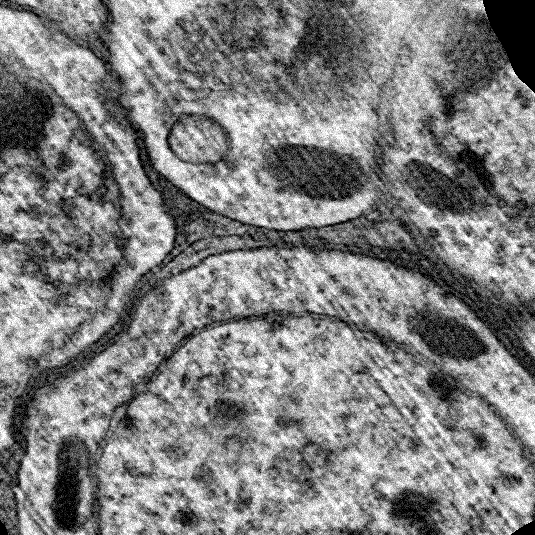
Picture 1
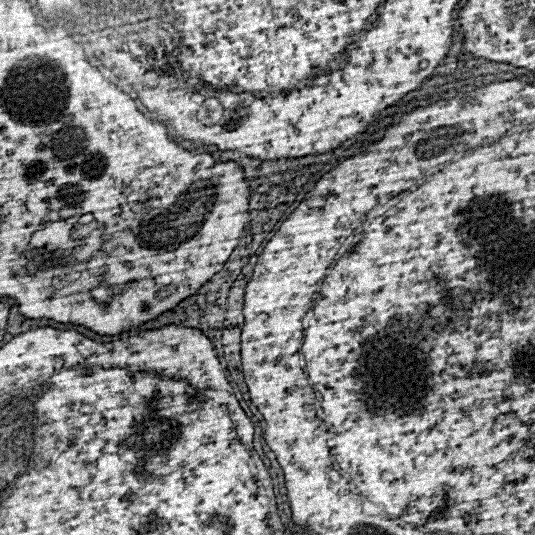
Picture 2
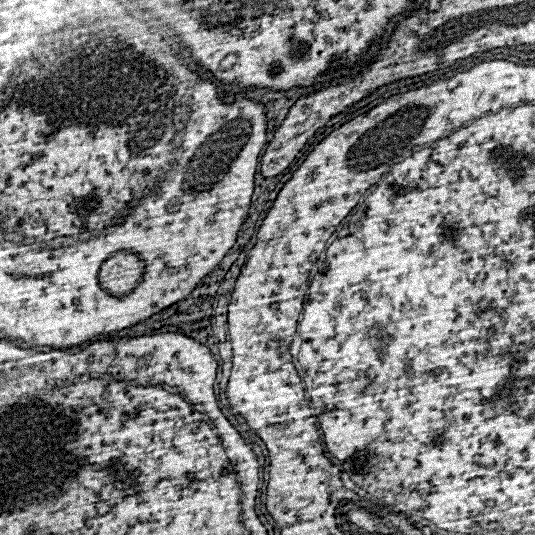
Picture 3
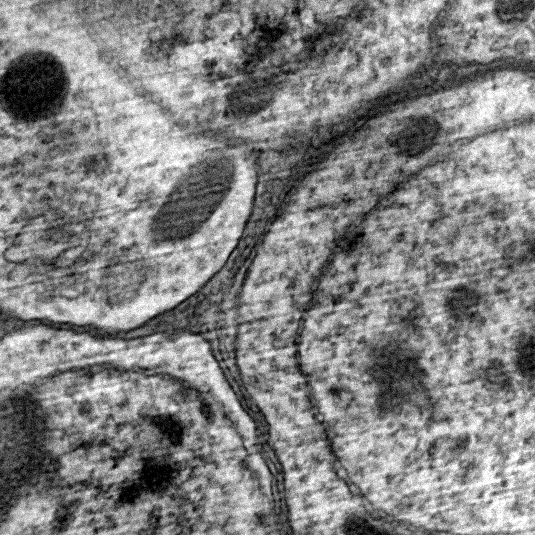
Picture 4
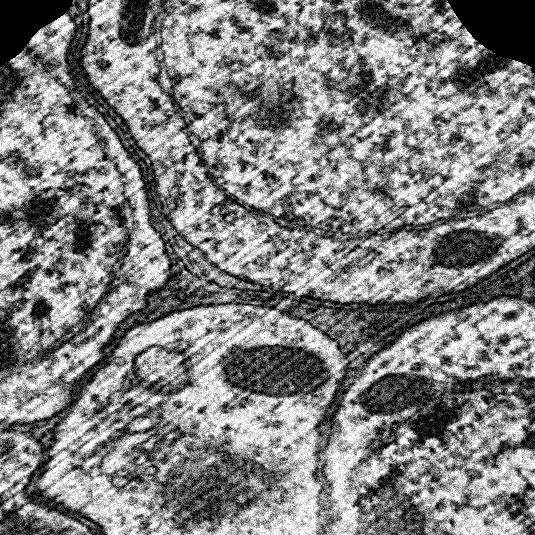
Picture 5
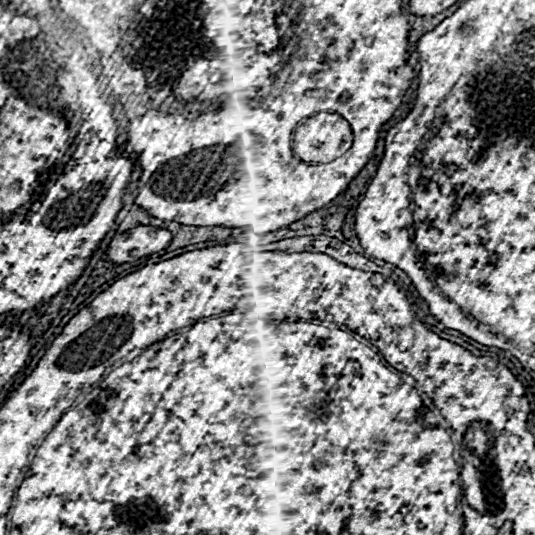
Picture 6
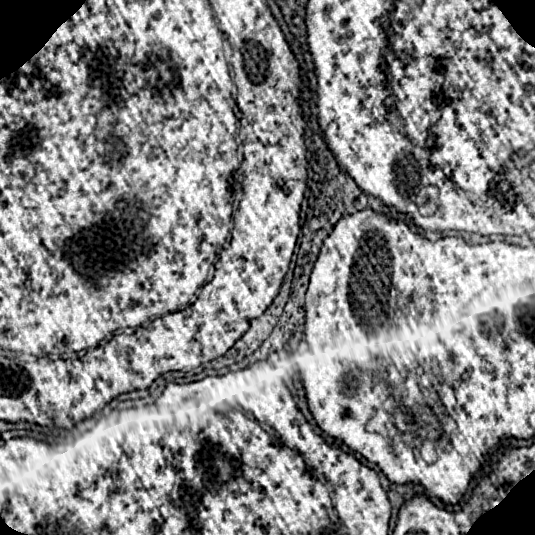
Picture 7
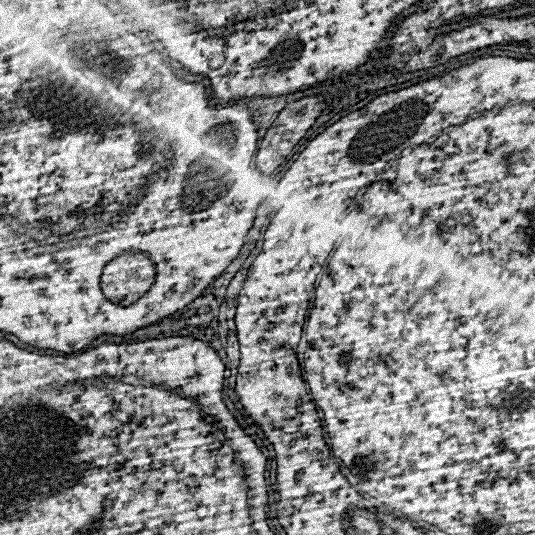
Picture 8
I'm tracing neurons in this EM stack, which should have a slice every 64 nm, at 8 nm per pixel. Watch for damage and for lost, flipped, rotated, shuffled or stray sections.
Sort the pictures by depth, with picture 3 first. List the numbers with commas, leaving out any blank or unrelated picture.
3, 8, 6, 1, 5, 4, 7, 2

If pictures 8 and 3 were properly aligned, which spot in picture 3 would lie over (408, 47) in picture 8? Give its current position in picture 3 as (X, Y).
(414, 51)

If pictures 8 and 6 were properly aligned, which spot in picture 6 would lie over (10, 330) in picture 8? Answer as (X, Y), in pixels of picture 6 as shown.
(408, 43)

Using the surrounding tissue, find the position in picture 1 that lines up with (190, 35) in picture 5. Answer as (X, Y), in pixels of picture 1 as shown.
(126, 468)

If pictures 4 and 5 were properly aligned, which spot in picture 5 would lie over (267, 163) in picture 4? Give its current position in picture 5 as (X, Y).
(344, 337)

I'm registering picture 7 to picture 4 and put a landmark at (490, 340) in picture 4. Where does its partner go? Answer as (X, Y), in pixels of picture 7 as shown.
(66, 155)

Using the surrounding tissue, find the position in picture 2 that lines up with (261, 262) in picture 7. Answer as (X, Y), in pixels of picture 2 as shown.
(278, 273)

